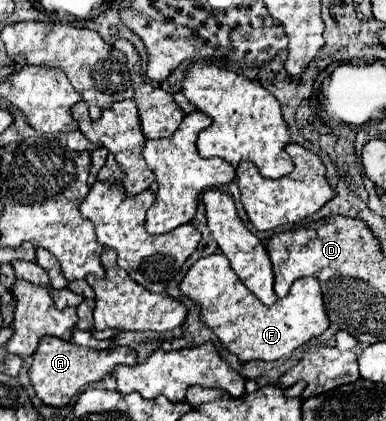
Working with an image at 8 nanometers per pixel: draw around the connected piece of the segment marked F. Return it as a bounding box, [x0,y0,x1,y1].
[181,254,329,362]

